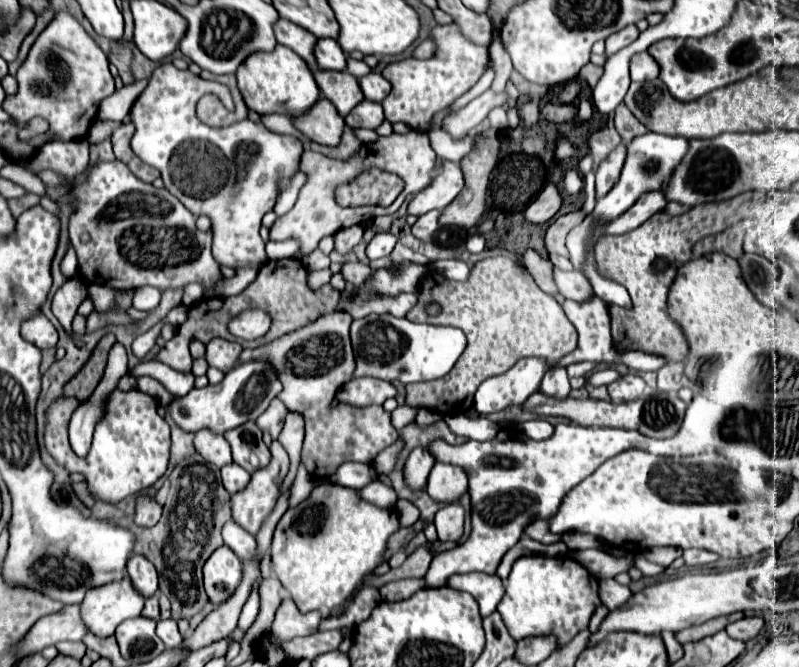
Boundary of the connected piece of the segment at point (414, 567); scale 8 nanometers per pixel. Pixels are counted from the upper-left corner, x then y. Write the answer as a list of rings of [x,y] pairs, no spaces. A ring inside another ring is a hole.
[[[424,544],[414,554],[410,554],[408,560],[400,568],[390,570],[384,576],[368,576],[366,582],[380,588],[380,586],[384,586],[386,582],[392,582],[392,580],[400,580],[400,578],[422,578],[422,576],[426,576],[428,568],[430,568],[430,562],[432,562],[432,554],[428,552],[428,546],[430,544]]]

